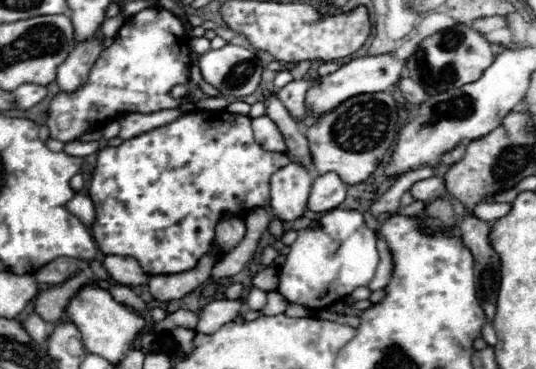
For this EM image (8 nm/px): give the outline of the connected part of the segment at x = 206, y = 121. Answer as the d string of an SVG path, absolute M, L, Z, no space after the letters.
M227 110L187 112L167 126L99 152L89 186L95 204L91 232L103 254L131 256L149 276L193 270L205 254L215 252L215 228L225 214L245 218L249 210L269 206L269 178L289 162L285 152L269 152L255 142L249 116Z

